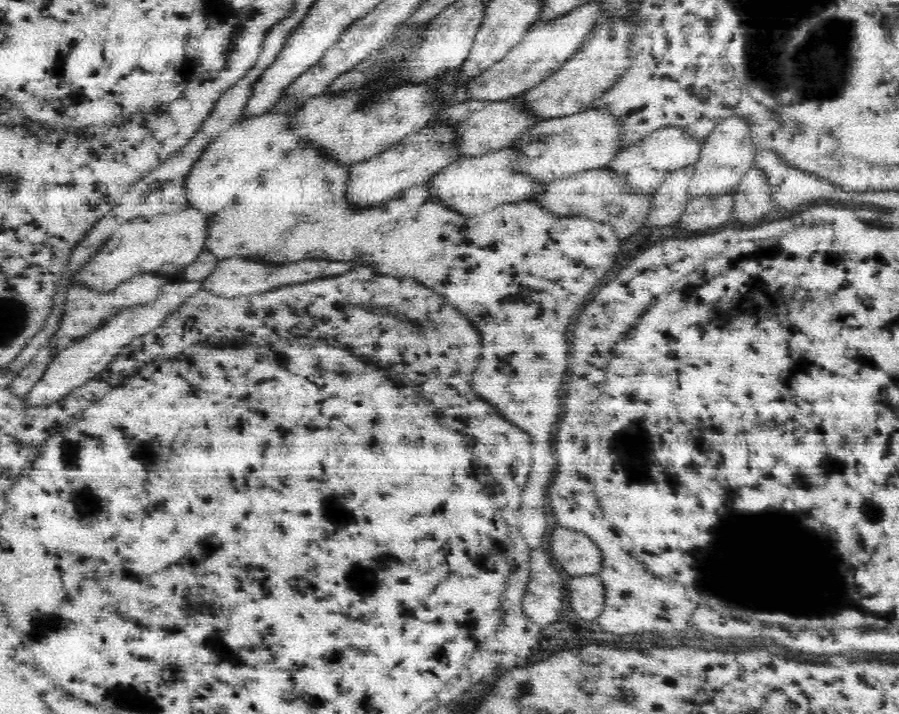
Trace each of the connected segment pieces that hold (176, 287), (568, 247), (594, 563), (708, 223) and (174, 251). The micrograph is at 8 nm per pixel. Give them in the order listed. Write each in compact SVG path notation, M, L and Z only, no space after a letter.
M184 280L180 282L168 282L161 288L156 300L151 303L140 305L139 307L122 308L115 313L108 321L104 322L100 328L83 336L72 346L59 352L45 369L44 376L32 387L32 390L25 397L26 408L30 406L45 407L60 398L64 398L68 392L78 388L80 384L86 384L88 380L96 378L112 358L118 356L120 346L130 344L136 336L146 334L158 328L164 320L184 304L186 298L195 295L201 289L201 281Z
M536 200L501 204L492 211L478 214L478 216L470 216L468 218L468 224L460 224L460 218L462 218L461 214L452 209L448 210L448 216L444 216L444 224L440 220L426 220L422 224L422 220L420 220L420 226L416 226L418 228L416 230L418 234L410 234L410 228L408 228L408 234L402 234L402 228L398 228L394 234L388 234L386 242L382 242L382 244L370 244L370 246L364 244L364 246L361 246L360 250L356 250L356 254L352 254L351 261L360 264L360 268L362 266L368 266L368 264L374 264L376 272L394 276L398 280L414 280L414 282L420 282L420 284L432 288L434 292L440 292L440 296L444 296L444 298L456 298L458 296L460 298L460 308L458 310L462 310L468 320L478 322L476 328L482 332L482 340L484 340L482 342L480 368L472 374L472 378L474 378L472 380L474 392L478 396L482 396L484 400L492 402L506 420L510 420L516 426L520 426L522 430L526 430L536 442L550 442L552 436L554 436L554 422L560 420L560 406L562 406L562 402L560 402L560 396L562 396L560 382L562 382L562 376L566 374L566 358L568 358L566 332L568 332L568 326L570 326L574 314L578 312L578 308L602 284L602 278L614 266L614 258L616 258L616 252L620 250L621 239L614 234L613 228L609 224L602 224L592 219L579 218L577 216L556 216L554 213L548 211L548 209L542 207Z
M556 528L549 541L550 555L572 577L595 575L602 568L602 552L582 532Z
M733 193L720 196L692 197L680 217L678 226L686 230L708 230L726 224L732 217Z
M198 210L176 211L164 216L141 215L119 226L96 256L76 273L72 282L82 282L98 291L111 291L132 276L160 270L162 264L192 264L206 248L204 240L208 236L207 223L198 216Z

